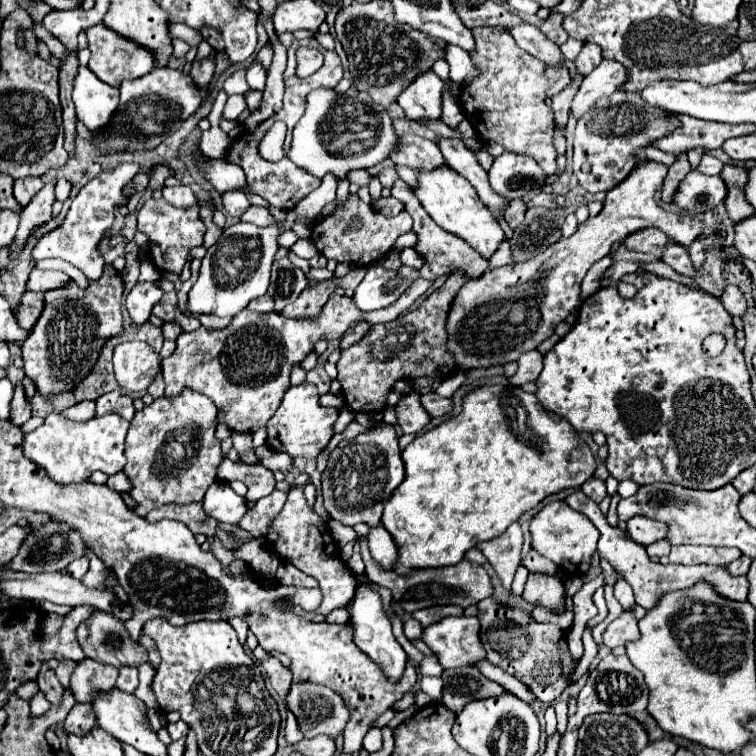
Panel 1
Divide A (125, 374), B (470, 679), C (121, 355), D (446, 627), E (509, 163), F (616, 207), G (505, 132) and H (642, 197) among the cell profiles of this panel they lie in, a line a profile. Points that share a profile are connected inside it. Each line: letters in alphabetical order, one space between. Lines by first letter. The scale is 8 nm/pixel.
A C
B
D
E
F H
G

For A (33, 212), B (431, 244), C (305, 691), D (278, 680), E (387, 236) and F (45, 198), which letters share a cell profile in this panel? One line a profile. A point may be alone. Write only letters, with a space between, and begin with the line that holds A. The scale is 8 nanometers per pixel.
A F
B
C
D
E

